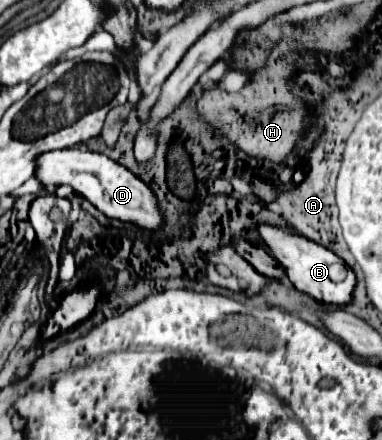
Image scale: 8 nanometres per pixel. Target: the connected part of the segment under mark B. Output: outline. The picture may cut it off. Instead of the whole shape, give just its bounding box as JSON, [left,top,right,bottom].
[258,226,356,306]

